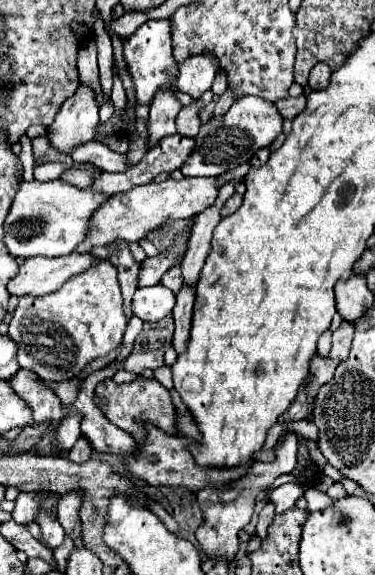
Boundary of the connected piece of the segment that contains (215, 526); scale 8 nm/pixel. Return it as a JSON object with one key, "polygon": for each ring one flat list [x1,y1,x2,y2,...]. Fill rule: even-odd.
{"polygon":[[288,432,288,434,282,434,276,444,276,460,274,462,270,462,270,464,256,462,252,466,250,474,246,474,242,480,238,480,232,490,220,494,220,498,212,498,216,494,210,488,196,494,200,510,204,514,202,526,196,530,196,540,202,544,204,552,210,558,230,558,238,552,238,532,250,522,258,494,266,492,268,486,272,486,272,482,278,476,290,474,294,470,296,462,298,462,298,436,294,432]]}

